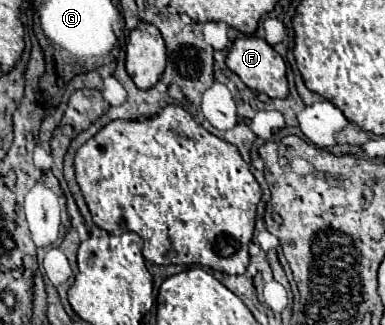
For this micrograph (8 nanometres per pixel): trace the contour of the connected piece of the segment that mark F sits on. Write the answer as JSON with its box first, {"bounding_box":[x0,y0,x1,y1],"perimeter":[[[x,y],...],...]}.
{"bounding_box":[225,36,289,98],"perimeter":[[[241,36],[233,40],[233,46],[225,62],[227,62],[227,68],[235,72],[253,92],[263,92],[269,98],[287,98],[289,88],[287,88],[287,78],[285,78],[285,62],[263,38]]]}

